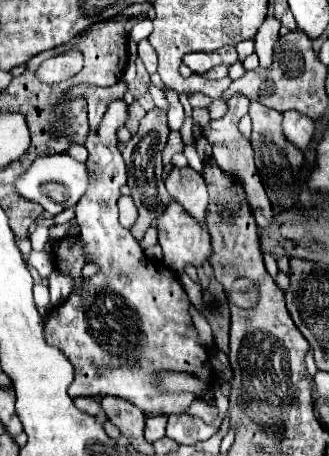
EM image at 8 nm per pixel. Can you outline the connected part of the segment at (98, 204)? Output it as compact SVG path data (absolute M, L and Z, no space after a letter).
M116 100L108 106L108 112L104 114L98 130L90 130L86 136L86 150L88 150L88 188L80 202L76 204L76 220L80 226L80 238L84 242L86 252L90 254L90 260L104 268L100 276L88 278L84 284L84 290L80 294L72 294L68 300L64 300L52 310L52 314L46 320L46 340L48 344L56 344L62 348L62 352L72 358L72 364L76 368L76 376L72 386L68 388L72 398L78 396L98 396L98 394L112 394L120 396L132 404L136 404L144 412L186 412L190 404L196 400L196 394L190 392L164 392L158 386L158 374L162 372L184 372L192 374L198 380L202 380L208 388L216 382L214 366L210 362L210 352L200 344L198 332L194 328L192 316L190 316L190 300L176 278L176 274L168 268L164 268L158 262L152 262L144 256L140 244L134 240L130 230L126 230L118 222L118 198L120 198L120 186L126 184L126 166L124 160L116 148L116 130L124 126L126 122L126 110L128 104L124 100Z

